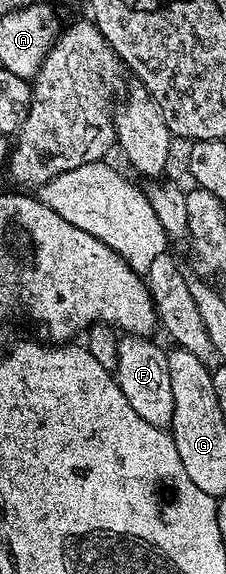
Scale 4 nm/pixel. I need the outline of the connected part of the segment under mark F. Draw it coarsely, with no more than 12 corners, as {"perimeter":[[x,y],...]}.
{"perimeter":[[130,333],[113,373],[145,423],[173,417],[166,350]]}

